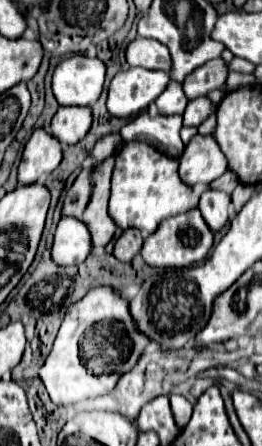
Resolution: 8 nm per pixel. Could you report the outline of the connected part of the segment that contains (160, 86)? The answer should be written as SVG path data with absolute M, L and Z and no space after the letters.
M143 67L119 71L109 85L107 109L119 119L137 115L165 91L167 83L169 75L165 71L149 71Z

